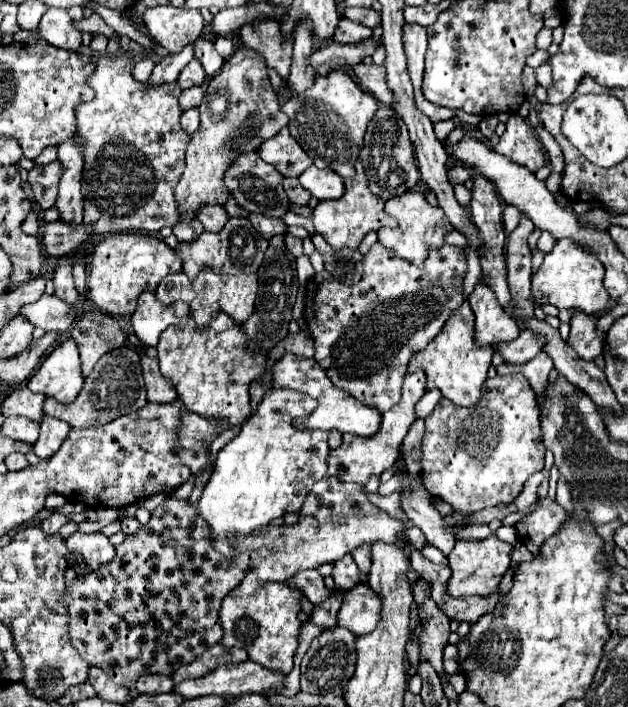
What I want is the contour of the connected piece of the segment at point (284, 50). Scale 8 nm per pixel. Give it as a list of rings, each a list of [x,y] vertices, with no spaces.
[[[266,20],[258,26],[246,24],[240,30],[242,44],[250,50],[256,50],[268,66],[272,66],[284,80],[290,72],[290,56],[292,56],[292,40],[280,32],[280,24],[276,20]]]

